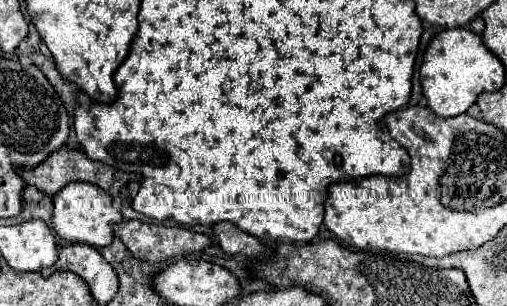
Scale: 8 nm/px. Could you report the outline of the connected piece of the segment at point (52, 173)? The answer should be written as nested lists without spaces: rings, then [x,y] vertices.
[[[63,146],[61,150],[53,152],[43,164],[39,164],[37,168],[33,170],[21,170],[21,176],[25,180],[25,184],[31,184],[31,186],[37,186],[37,190],[45,192],[45,194],[55,194],[59,192],[63,186],[71,184],[71,182],[91,182],[99,188],[103,188],[107,194],[111,194],[113,198],[119,196],[125,186],[129,184],[129,174],[121,172],[121,170],[115,170],[111,166],[105,166],[101,162],[93,162],[91,158],[87,158],[81,150],[71,150],[67,146]]]

